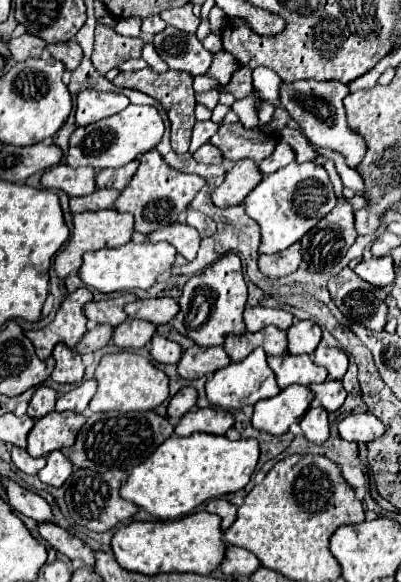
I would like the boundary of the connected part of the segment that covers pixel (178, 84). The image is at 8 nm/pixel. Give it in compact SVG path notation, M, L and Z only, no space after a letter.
M143 68L137 72L121 72L113 84L117 86L125 86L125 88L133 88L139 92L145 92L149 96L153 96L155 100L159 100L163 104L163 108L169 114L171 120L171 146L175 152L183 154L189 150L189 142L191 142L191 128L195 124L195 92L193 92L193 76L189 72L167 70L163 74L153 72L151 68Z

